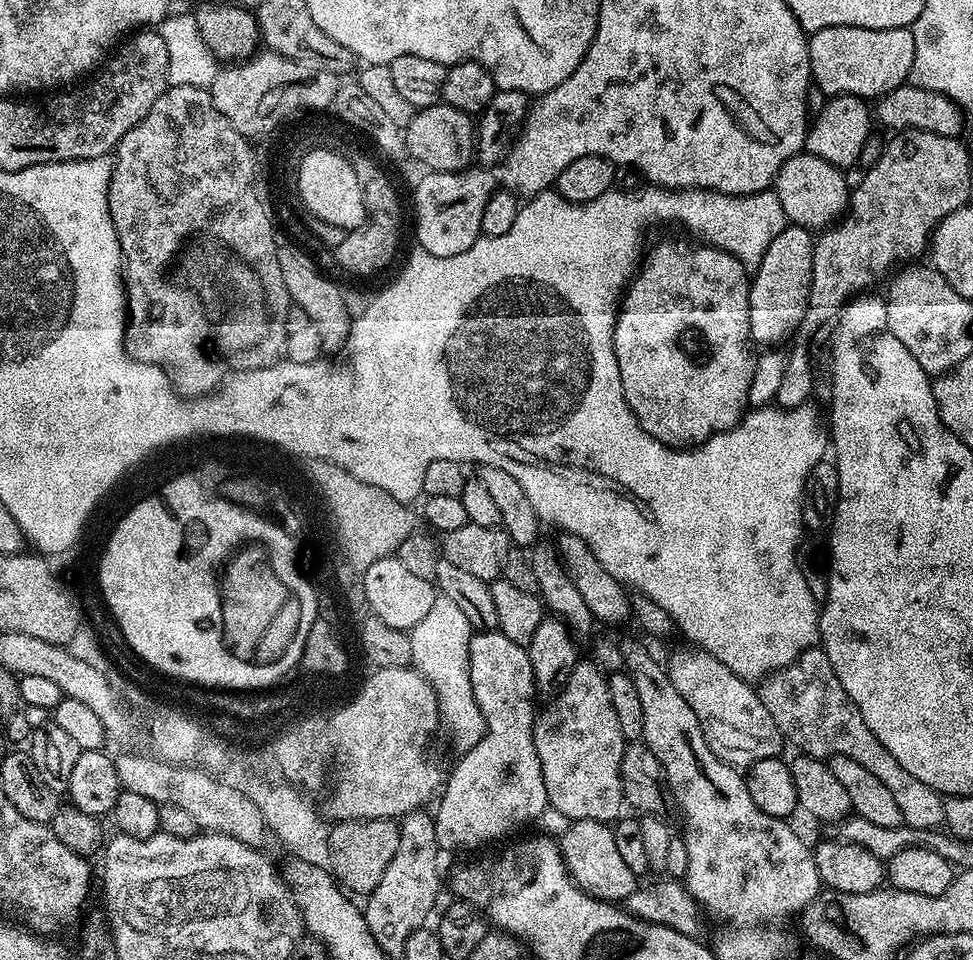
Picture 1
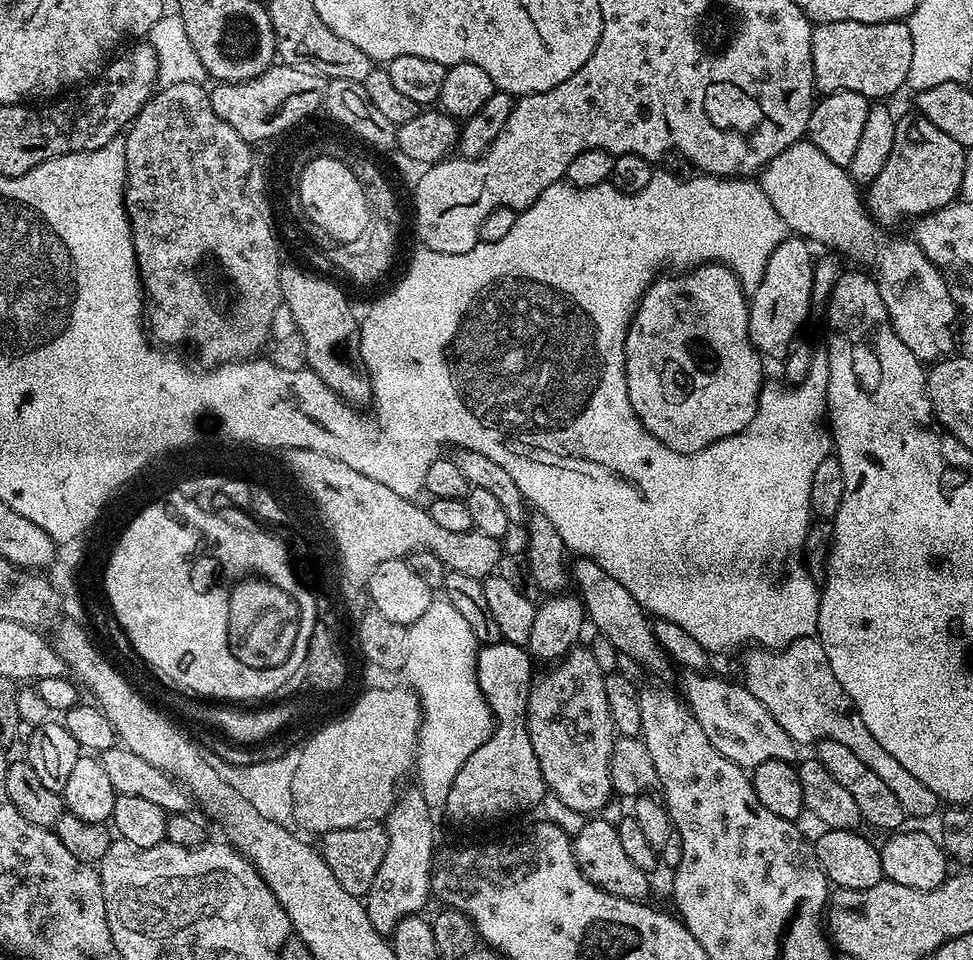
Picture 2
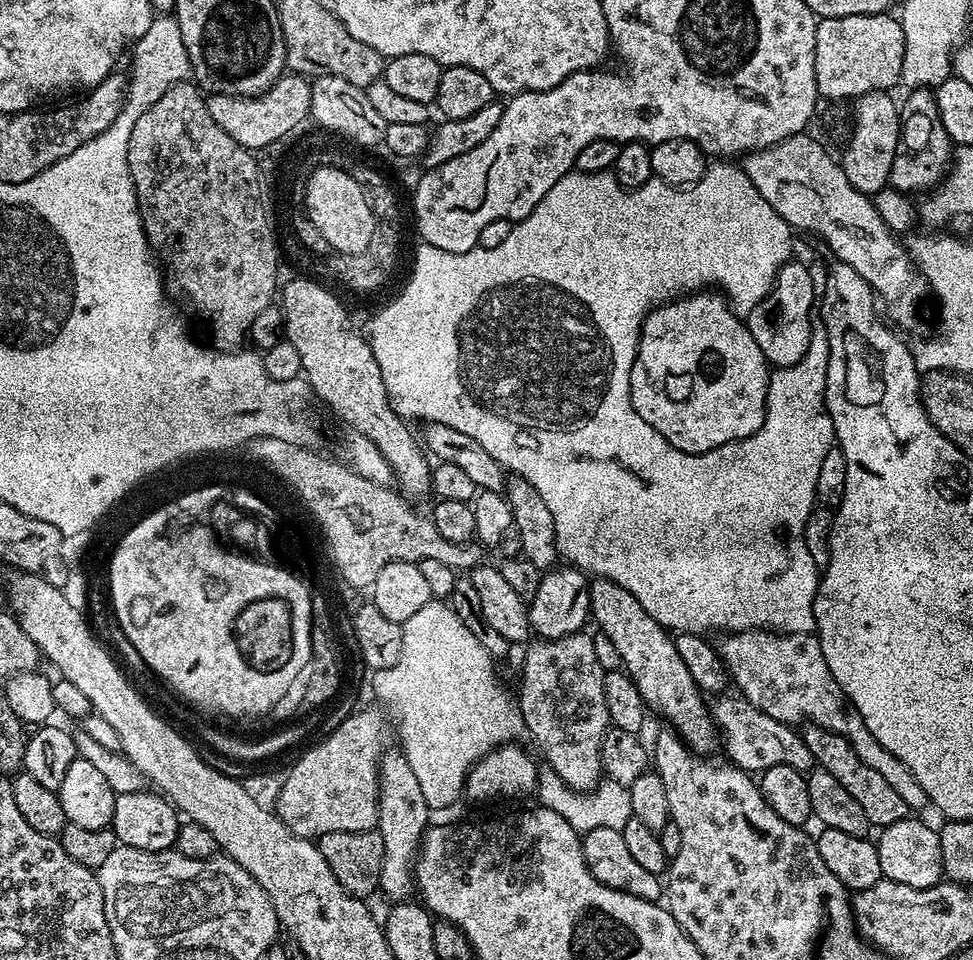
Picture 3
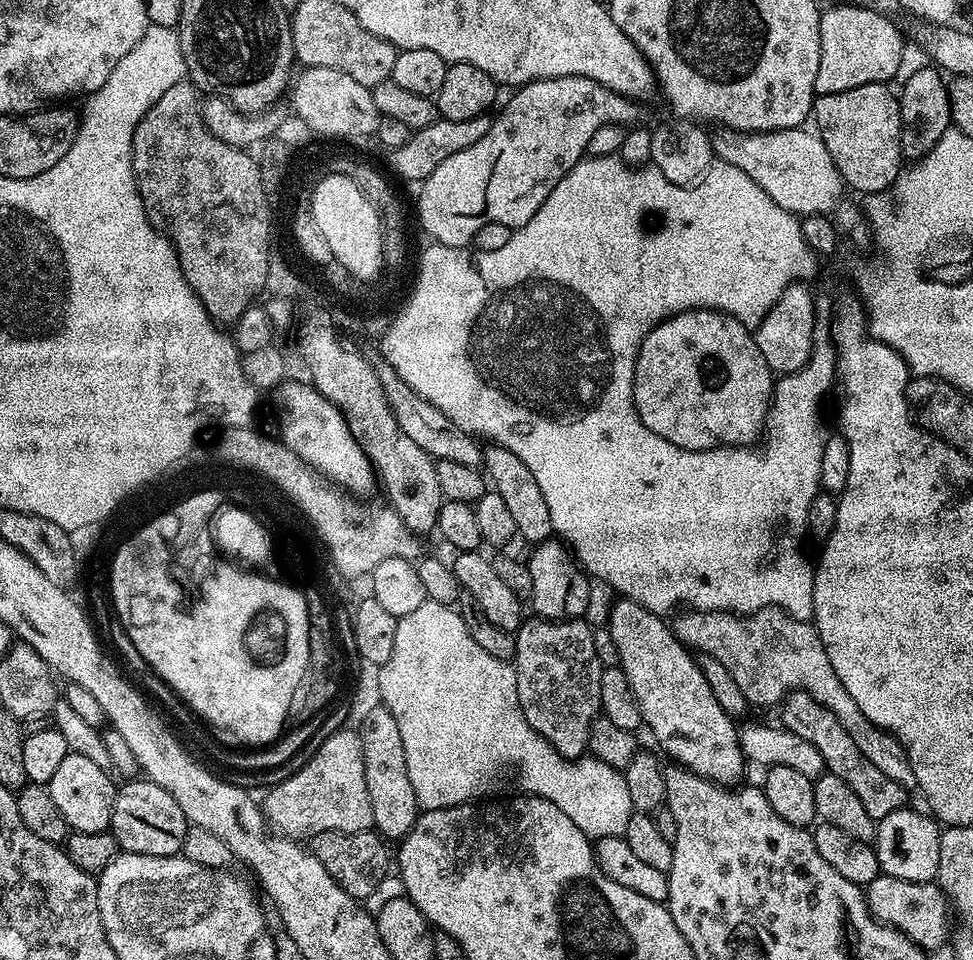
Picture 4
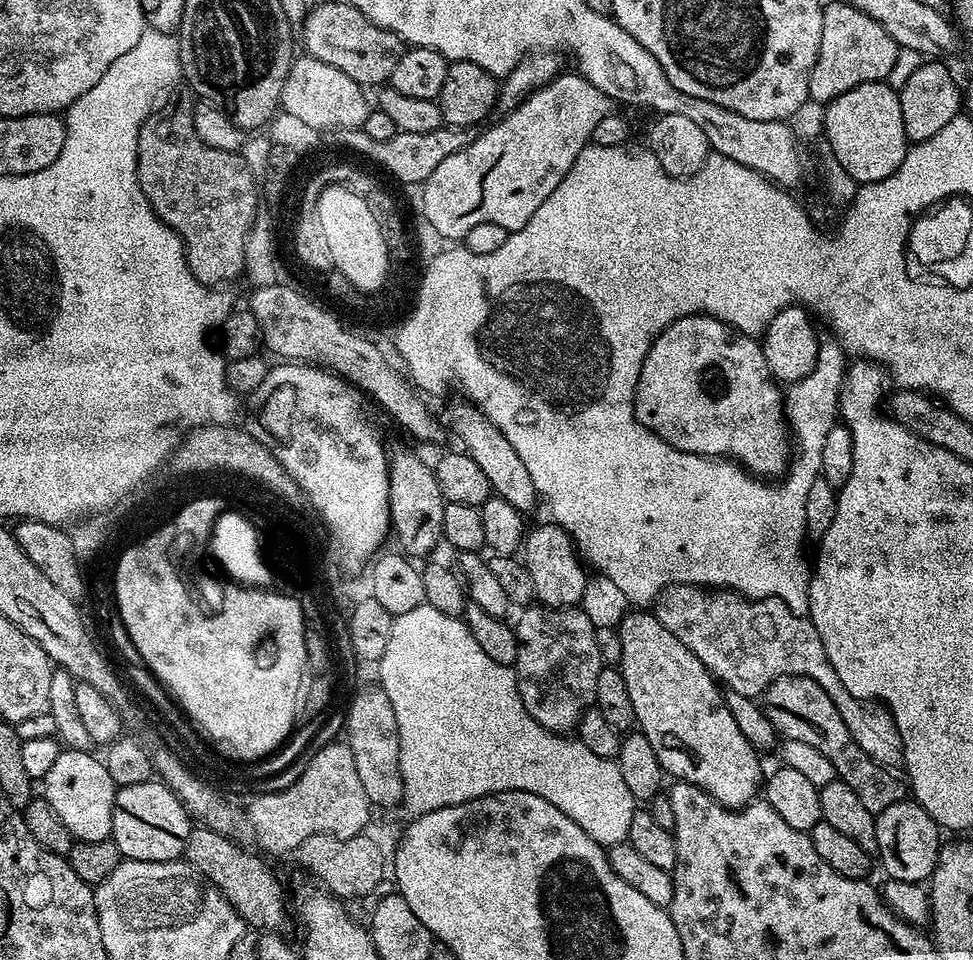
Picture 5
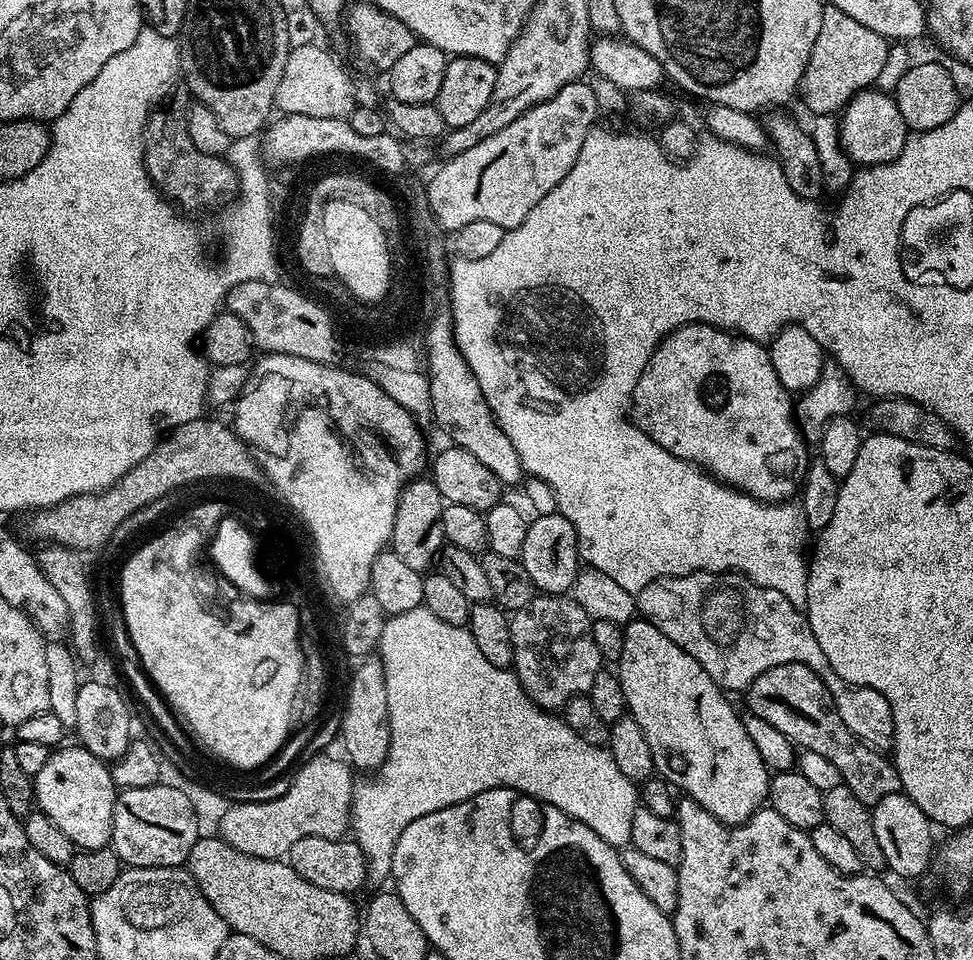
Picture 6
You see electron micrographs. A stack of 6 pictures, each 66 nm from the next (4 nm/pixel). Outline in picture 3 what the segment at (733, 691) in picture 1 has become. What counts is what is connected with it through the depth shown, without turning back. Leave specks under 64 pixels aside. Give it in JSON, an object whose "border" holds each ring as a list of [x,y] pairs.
{"border":[[[724,694],[715,705],[711,705],[712,722],[722,737],[722,748],[728,751],[727,759],[743,772],[759,774],[770,766],[790,766],[802,773],[809,773],[814,767],[810,746],[806,746],[803,735],[795,727],[770,718],[739,694]]]}

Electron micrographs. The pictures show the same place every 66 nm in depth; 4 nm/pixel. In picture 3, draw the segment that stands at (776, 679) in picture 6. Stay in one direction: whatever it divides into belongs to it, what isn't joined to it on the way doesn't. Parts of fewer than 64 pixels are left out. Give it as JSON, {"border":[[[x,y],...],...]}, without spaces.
{"border":[[[810,723],[803,725],[802,735],[806,746],[810,746],[813,761],[819,767],[830,770],[830,774],[834,774],[834,778],[838,778],[838,782],[842,782],[842,787],[858,801],[858,806],[862,806],[869,825],[876,827],[877,824],[877,829],[883,830],[894,822],[909,819],[910,810],[906,806],[906,802],[902,802],[902,797],[886,783],[886,778],[882,778],[882,774],[876,773],[871,766],[866,766],[866,762],[862,762],[862,758],[858,758],[854,754],[854,750],[850,746],[850,742],[846,742],[846,738]]]}

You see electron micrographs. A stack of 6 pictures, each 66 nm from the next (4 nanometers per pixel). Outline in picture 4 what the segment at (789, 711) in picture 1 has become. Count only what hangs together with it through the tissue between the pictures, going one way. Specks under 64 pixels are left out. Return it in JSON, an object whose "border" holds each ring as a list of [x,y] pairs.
{"border":[[[763,608],[740,615],[695,610],[681,612],[684,613],[670,624],[676,637],[689,649],[722,662],[749,705],[779,705],[789,692],[809,692],[819,704],[830,710],[830,714],[834,714],[834,718],[838,718],[842,726],[846,726],[846,734],[854,738],[858,750],[862,750],[864,757],[874,762],[886,778],[898,782],[903,788],[916,788],[912,767],[896,737],[870,722],[870,718],[862,714],[858,702],[846,694],[846,686],[842,686],[838,674],[834,674],[834,666],[830,666],[830,658],[826,658],[815,623],[796,620],[780,608]]]}

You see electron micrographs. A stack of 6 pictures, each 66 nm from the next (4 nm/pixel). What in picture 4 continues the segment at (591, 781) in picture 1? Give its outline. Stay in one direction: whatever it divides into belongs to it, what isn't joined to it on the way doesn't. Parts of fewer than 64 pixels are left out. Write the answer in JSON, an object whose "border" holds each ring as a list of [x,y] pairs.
{"border":[[[584,618],[531,619],[525,619],[514,633],[514,667],[522,714],[558,754],[579,758],[588,752],[590,726],[601,715],[598,678],[602,678],[604,668],[594,650],[593,625],[588,625]]]}

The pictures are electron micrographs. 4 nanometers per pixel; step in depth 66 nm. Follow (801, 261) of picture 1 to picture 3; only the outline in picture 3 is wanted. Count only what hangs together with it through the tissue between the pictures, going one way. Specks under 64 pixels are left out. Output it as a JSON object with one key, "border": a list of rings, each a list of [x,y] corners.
{"border":[[[796,258],[789,259],[778,270],[766,298],[746,316],[750,334],[754,334],[754,342],[758,342],[758,350],[762,350],[769,365],[776,368],[794,366],[805,354],[810,343],[810,318],[817,300],[818,284],[812,281],[811,270],[799,264]]]}

